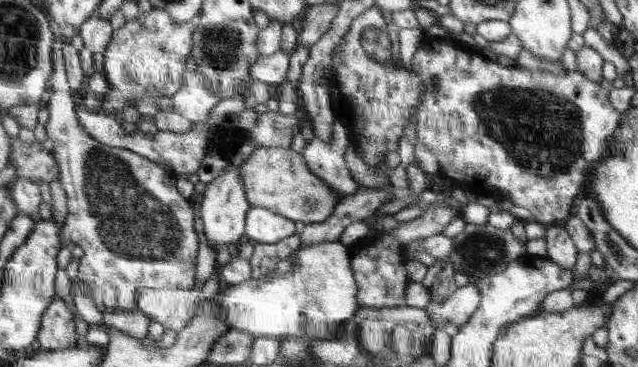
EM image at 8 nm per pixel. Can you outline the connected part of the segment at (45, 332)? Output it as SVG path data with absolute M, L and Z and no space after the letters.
M54 297L41 319L37 341L42 351L73 348L78 342L72 309L64 300Z

